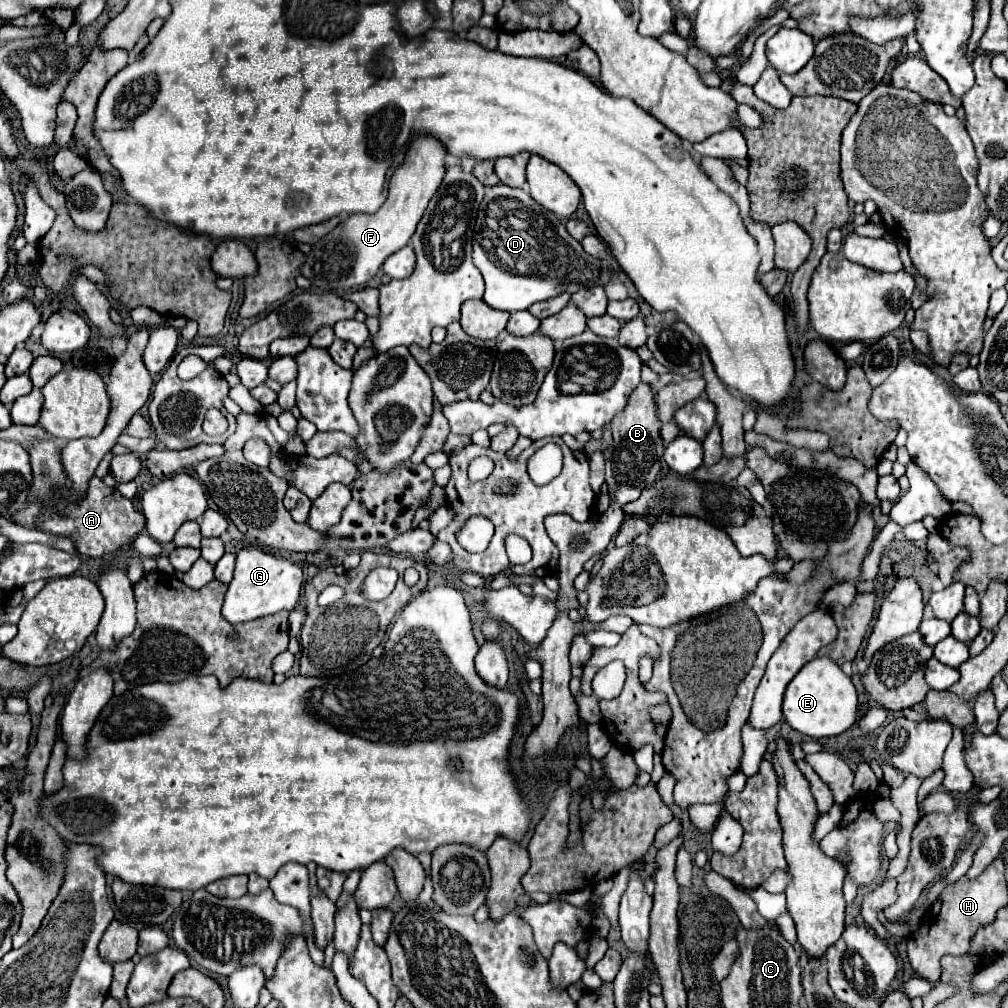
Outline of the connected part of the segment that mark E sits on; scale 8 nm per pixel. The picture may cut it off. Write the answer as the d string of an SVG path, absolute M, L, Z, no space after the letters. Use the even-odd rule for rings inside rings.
M814 658L786 688L782 712L786 722L800 734L812 738L838 736L856 722L858 694L850 676L846 676L836 662L830 662L830 658Z

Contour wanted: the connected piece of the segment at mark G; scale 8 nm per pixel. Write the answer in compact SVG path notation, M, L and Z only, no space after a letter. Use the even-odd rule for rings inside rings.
M242 548L236 554L234 580L228 586L226 600L222 606L222 616L230 624L256 620L280 610L292 610L300 598L302 588L302 568L297 563L284 558L276 558L260 548Z

